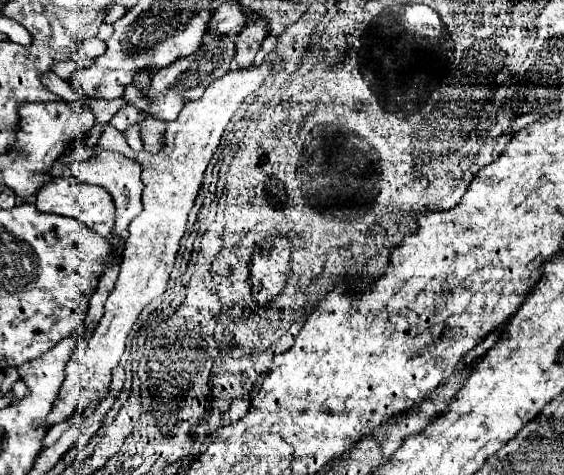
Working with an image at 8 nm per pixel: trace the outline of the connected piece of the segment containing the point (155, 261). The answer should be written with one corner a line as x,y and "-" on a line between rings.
271,61
261,65
251,65
247,69
235,69
215,79
203,93
201,99
185,103
179,117
167,123
163,135
165,145
157,153
137,153
137,159
143,165
143,211
131,221
129,237
125,243
125,253
121,261
121,273
117,277
115,289
105,301
105,313
93,333
85,343
83,351
75,349
67,363
67,377
61,385
59,399
53,405
53,413
43,421
47,427
57,425
75,411
95,407
101,397
107,395
111,383
111,371
117,367
121,353
125,351
125,341
139,317
139,313
167,289
169,273
173,269
179,241
185,233
187,215
195,203
199,187
203,183
203,173
219,147
221,135
239,109
239,105
253,95
273,71

